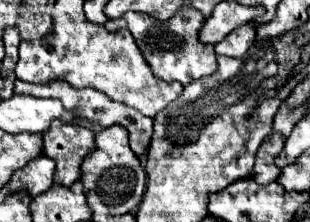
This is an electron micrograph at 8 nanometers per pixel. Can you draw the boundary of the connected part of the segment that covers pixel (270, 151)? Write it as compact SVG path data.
M271 136L271 146L261 144L257 158L255 158L255 182L269 184L269 182L277 180L281 170L273 164L273 158L281 152L281 146L283 146L283 142L275 140L275 136Z

